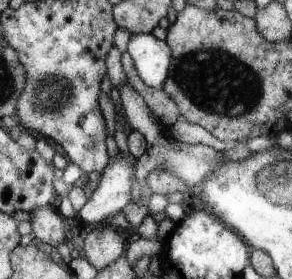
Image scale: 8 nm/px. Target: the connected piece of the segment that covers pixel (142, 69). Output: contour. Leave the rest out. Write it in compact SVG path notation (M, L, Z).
M151 33L132 34L127 51L142 81L148 87L162 89L174 62L171 46Z

